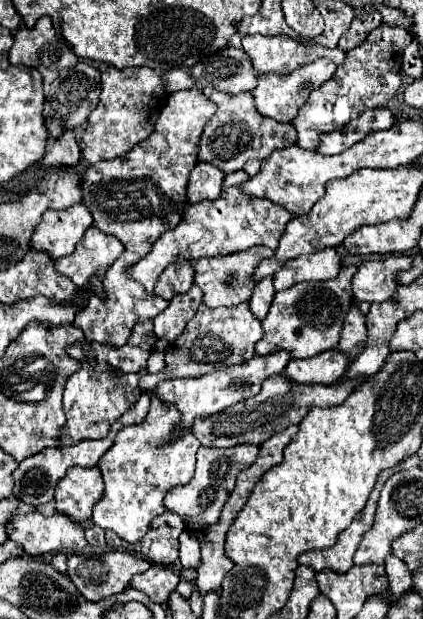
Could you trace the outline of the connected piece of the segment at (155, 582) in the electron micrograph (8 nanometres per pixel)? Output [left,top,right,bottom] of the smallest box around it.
[131,565,179,603]

